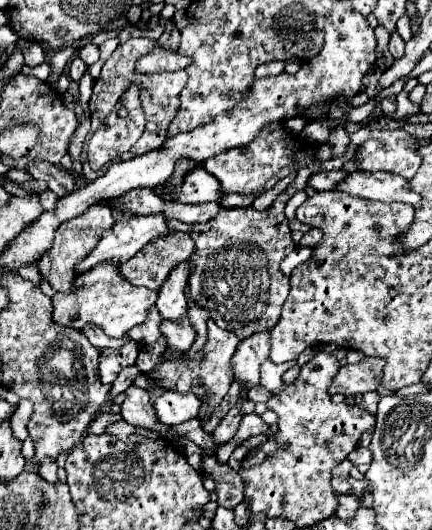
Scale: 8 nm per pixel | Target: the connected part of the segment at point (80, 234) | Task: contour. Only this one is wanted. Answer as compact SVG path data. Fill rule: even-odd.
M95 205L91 207L91 211L85 211L83 215L65 221L57 227L55 231L55 239L51 249L39 259L39 273L45 277L45 281L49 281L49 285L55 291L75 291L75 279L77 279L77 265L95 249L95 245L99 243L101 235L105 231L111 231L113 227L113 215L111 209L107 205Z

